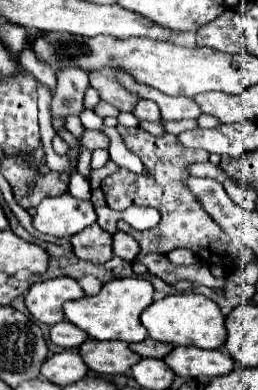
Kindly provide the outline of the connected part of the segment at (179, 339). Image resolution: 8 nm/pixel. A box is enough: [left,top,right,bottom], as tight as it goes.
[140,293,226,349]

